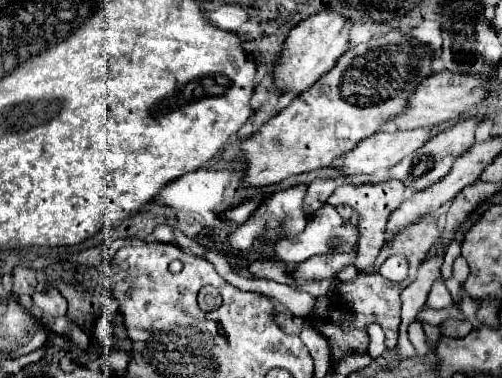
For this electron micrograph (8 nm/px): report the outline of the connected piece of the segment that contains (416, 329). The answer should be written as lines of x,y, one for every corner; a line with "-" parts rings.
413,320
411,326
409,326
409,340
411,344
417,348
419,354
427,354
427,344
425,344
425,332
423,332
423,326

